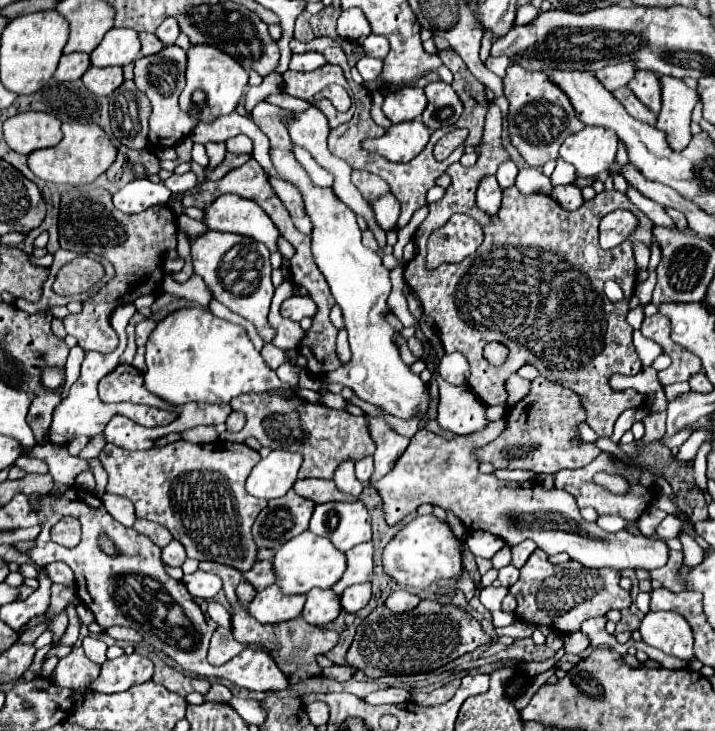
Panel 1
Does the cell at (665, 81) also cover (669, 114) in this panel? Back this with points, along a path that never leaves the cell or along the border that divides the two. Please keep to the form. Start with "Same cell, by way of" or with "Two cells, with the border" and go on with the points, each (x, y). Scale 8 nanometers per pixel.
Same cell, by way of (667, 99)

